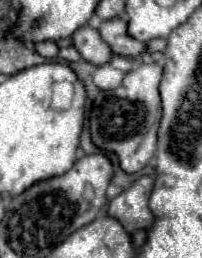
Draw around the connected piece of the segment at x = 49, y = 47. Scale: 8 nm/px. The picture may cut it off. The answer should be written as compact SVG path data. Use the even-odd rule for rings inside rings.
M40 41L40 43L34 43L36 51L42 55L42 57L52 59L58 57L59 48L56 47L56 43L52 41Z

